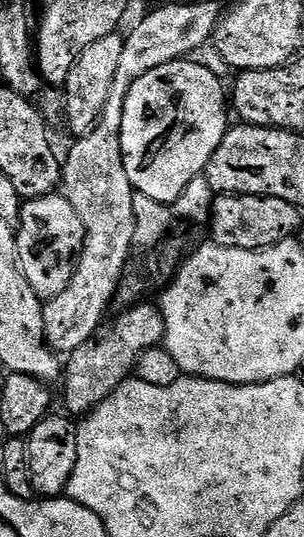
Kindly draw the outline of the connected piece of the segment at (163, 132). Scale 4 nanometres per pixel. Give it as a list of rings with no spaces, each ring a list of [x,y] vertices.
[[[179,60],[152,68],[132,84],[124,100],[124,124],[120,132],[124,172],[128,172],[128,180],[146,202],[173,204],[192,180],[203,177],[212,152],[220,148],[220,140],[224,140],[228,129],[228,94],[222,91],[221,80],[208,67],[190,61],[194,60]]]

